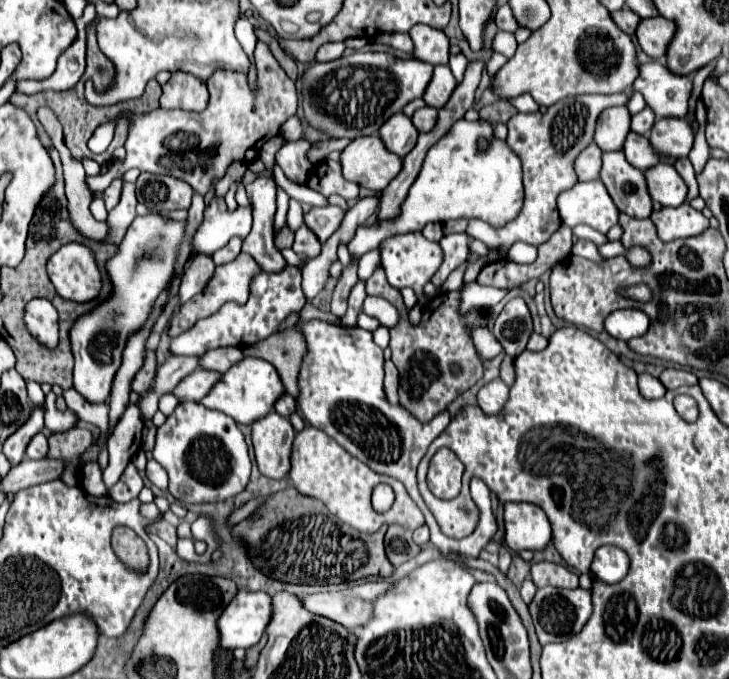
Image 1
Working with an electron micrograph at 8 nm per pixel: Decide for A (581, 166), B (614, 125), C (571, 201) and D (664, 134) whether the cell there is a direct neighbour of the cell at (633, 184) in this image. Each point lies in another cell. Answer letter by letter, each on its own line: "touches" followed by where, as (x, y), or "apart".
A: touches (600, 165)
B: touches (611, 150)
C: touches (609, 194)
D: apart

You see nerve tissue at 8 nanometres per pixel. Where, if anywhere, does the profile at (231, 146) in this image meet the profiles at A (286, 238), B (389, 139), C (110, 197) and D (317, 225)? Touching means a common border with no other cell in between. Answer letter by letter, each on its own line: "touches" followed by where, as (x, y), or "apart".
A: apart
B: apart
C: touches (109, 184)
D: apart

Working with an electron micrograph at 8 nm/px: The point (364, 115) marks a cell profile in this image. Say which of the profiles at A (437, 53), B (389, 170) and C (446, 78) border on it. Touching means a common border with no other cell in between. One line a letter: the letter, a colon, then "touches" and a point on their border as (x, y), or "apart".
A: touches (422, 61)
B: touches (364, 135)
C: touches (428, 82)

